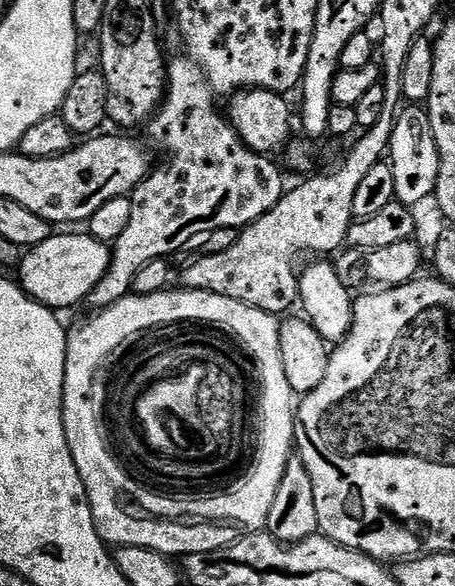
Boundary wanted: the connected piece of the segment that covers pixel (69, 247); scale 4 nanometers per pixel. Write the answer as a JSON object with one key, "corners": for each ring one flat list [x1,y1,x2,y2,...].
{"corners":[[87,232,81,234,53,233,42,244,31,247,28,254,19,259,20,274,18,281,27,294,51,310,63,312,71,306,83,303,88,294,106,276,108,266,112,263,111,249]]}

